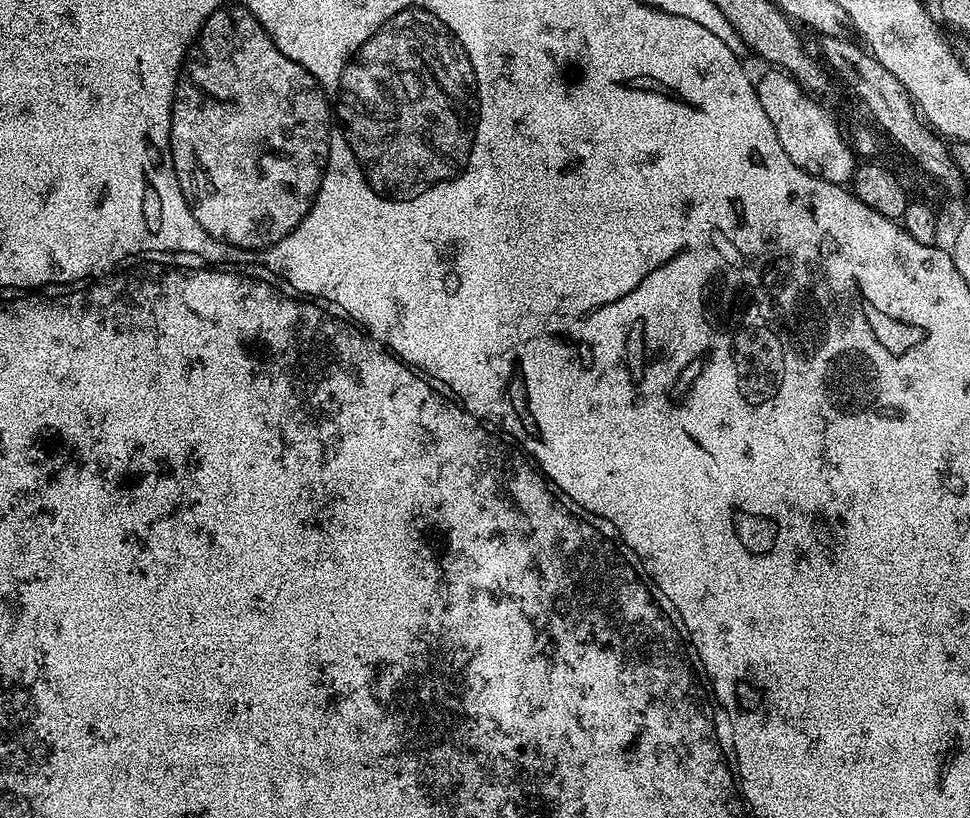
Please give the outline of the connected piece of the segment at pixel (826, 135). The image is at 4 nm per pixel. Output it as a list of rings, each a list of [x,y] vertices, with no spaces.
[[[769,67],[755,81],[758,102],[762,102],[762,110],[766,110],[766,118],[770,118],[770,126],[774,126],[774,134],[778,134],[778,142],[782,142],[782,150],[790,154],[790,162],[794,166],[804,168],[811,176],[822,178],[826,182],[847,185],[856,173],[858,157],[850,143],[849,137],[840,133],[840,124],[819,104],[815,95],[805,92],[804,88],[793,76],[787,76],[778,68]]]

